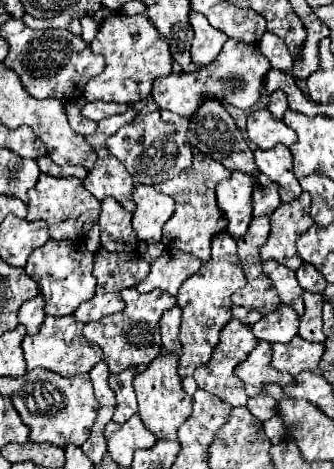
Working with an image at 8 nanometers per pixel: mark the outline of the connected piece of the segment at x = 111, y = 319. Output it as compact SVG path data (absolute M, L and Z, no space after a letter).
M124 289L122 299L126 301L124 311L86 323L84 327L84 337L92 343L98 343L98 347L102 347L104 361L108 363L110 373L120 373L128 367L144 367L160 355L162 343L160 343L158 321L164 315L164 311L176 305L176 297L160 289L154 289L152 293L144 293L144 295L138 293L136 289Z

